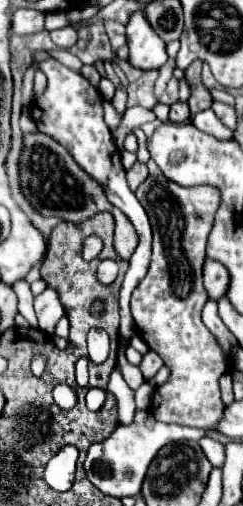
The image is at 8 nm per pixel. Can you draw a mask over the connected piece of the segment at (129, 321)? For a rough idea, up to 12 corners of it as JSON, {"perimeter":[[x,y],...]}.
{"perimeter":[[56,59],[32,117],[84,163],[138,231],[120,289],[120,335],[130,295],[150,265],[148,215],[126,183],[100,91]]}

